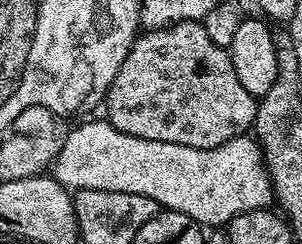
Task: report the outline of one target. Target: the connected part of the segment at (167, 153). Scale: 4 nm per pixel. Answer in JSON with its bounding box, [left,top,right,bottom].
[50,120,273,227]

